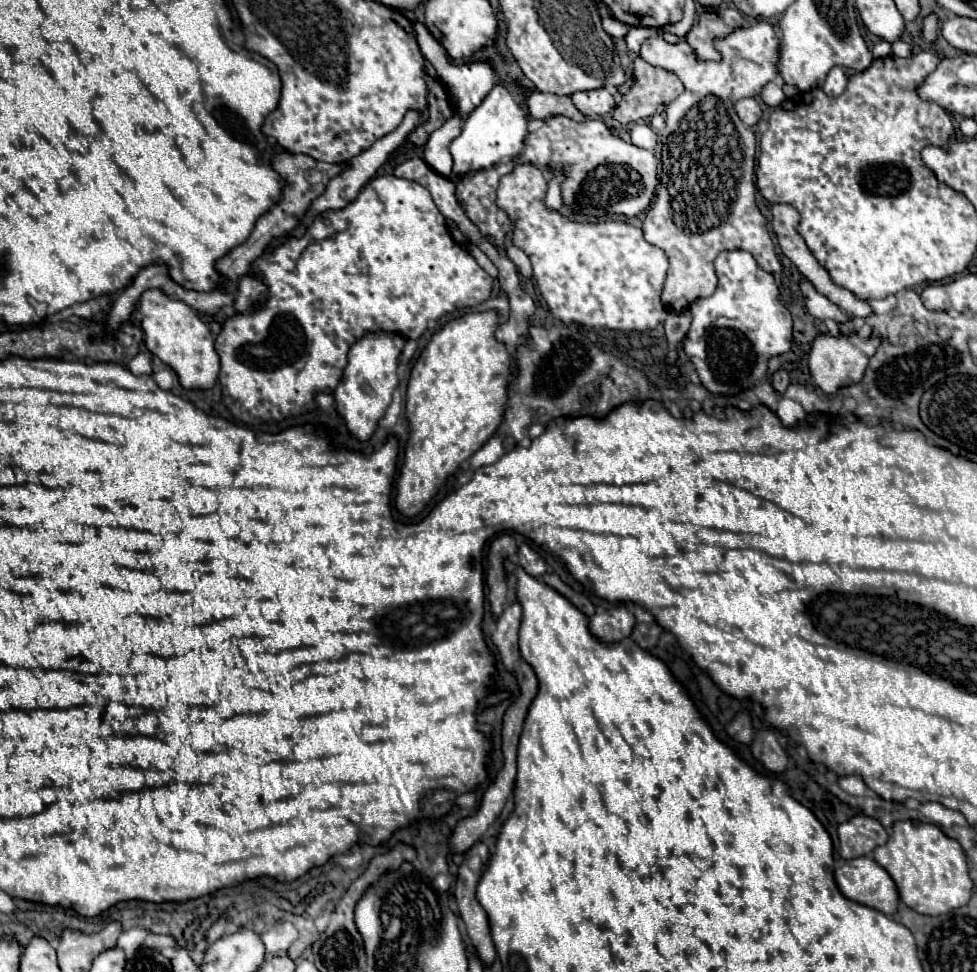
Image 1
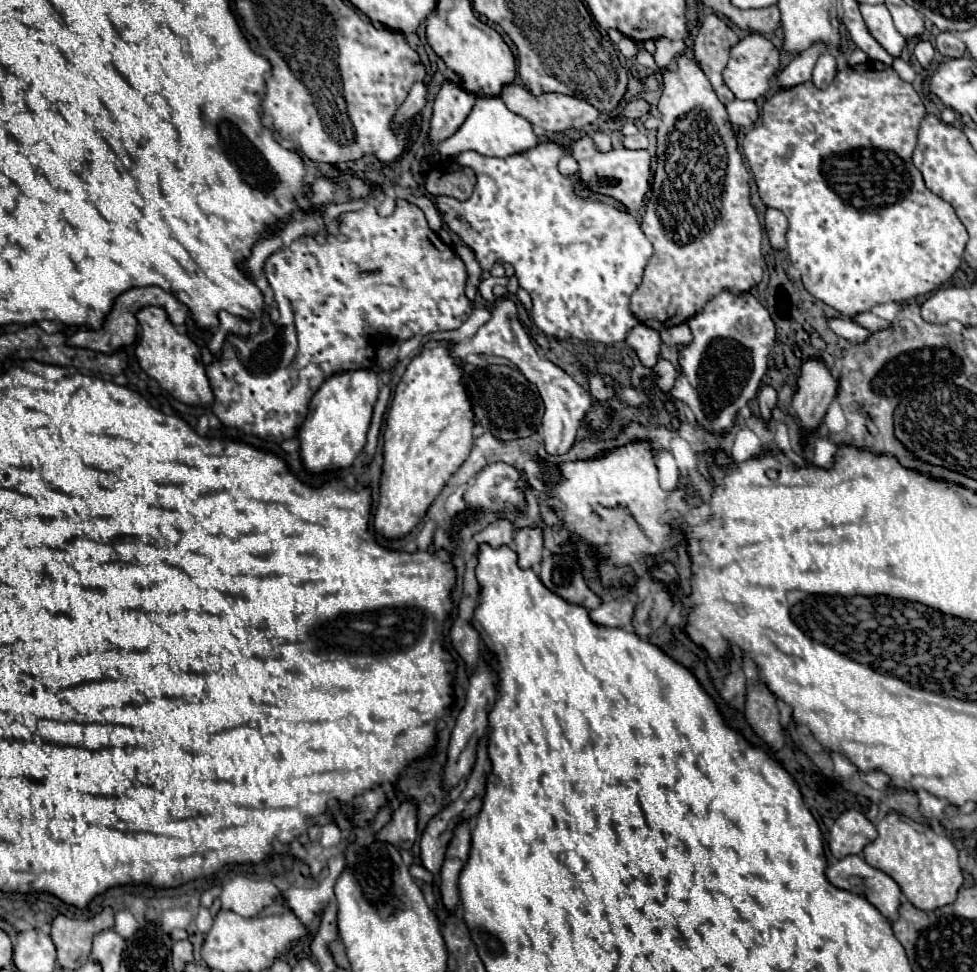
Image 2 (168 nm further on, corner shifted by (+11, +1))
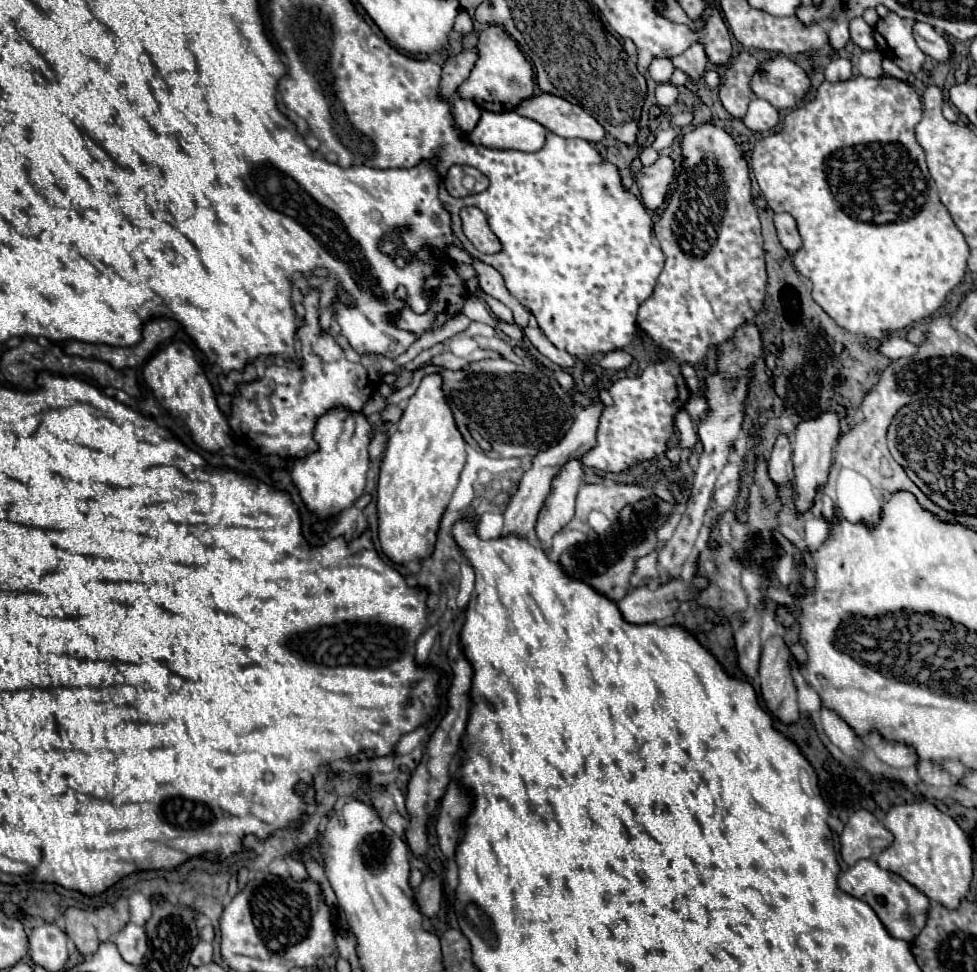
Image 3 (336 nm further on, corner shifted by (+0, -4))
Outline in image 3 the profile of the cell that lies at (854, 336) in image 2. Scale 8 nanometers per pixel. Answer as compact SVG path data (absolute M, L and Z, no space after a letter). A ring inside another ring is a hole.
M888 336L878 346L878 352L882 356L886 356L886 358L892 358L892 360L904 358L904 356L912 356L912 354L916 354L916 350L918 348L914 344L910 344L908 340L904 340L900 336Z

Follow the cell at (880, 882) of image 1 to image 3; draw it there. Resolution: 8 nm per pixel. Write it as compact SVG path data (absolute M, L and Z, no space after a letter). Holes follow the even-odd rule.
M860 860L852 868L842 872L838 876L838 886L844 892L870 904L874 908L874 912L878 914L878 918L882 920L882 924L888 928L888 932L894 938L910 942L924 928L926 910L930 906L930 900L920 890L916 890L912 884L902 880L898 874L878 868L878 864L874 860Z

